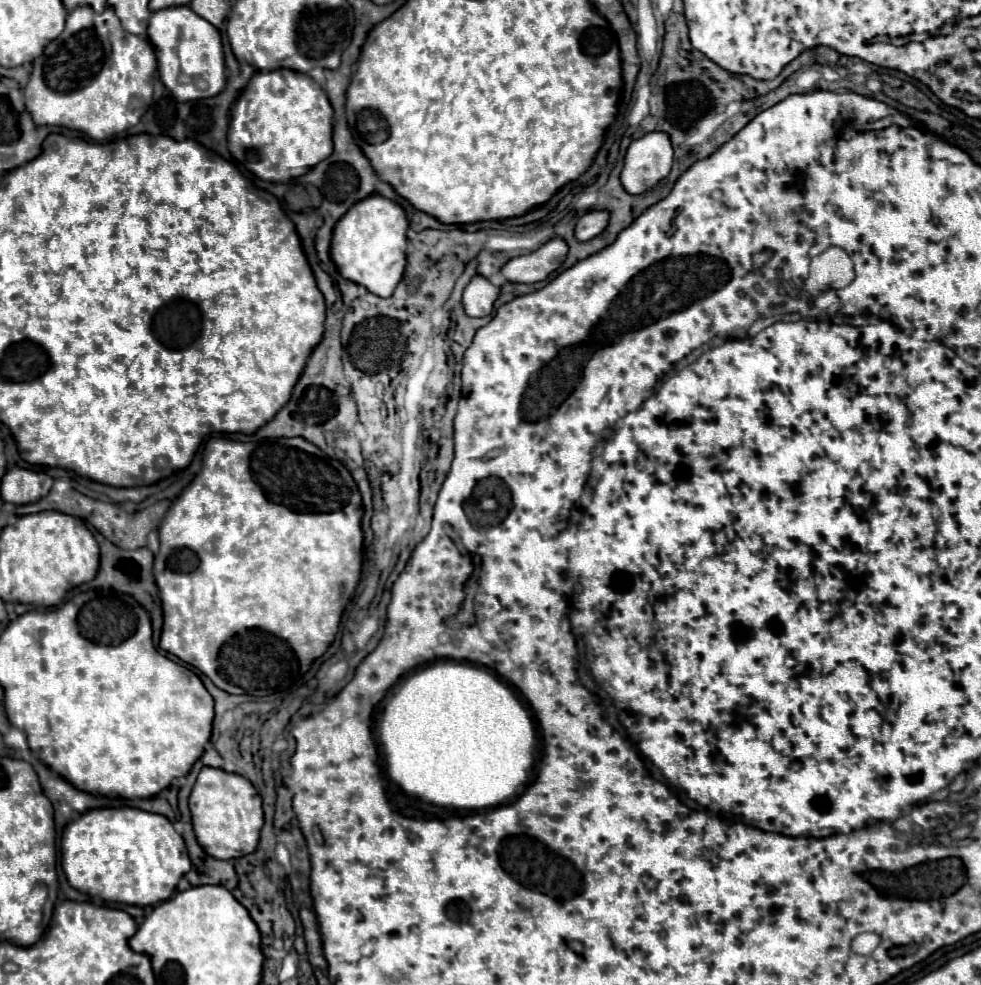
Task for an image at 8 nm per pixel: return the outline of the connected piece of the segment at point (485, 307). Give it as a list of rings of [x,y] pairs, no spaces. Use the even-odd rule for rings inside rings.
[[[475,276],[463,292],[463,308],[471,318],[483,318],[493,312],[493,302],[499,296],[499,288],[493,286],[487,278]]]

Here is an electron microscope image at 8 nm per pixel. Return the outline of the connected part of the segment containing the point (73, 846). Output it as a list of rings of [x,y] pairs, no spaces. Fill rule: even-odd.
[[[99,808],[81,814],[79,820],[65,828],[61,838],[61,866],[69,884],[83,894],[99,896],[105,902],[151,906],[171,898],[181,876],[191,870],[191,860],[181,834],[175,832],[165,816],[139,808]]]

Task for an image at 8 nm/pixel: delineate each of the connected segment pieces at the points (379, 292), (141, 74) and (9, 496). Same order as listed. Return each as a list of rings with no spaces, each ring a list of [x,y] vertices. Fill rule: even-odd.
[[[379,194],[353,204],[333,230],[331,258],[339,274],[355,284],[365,286],[375,296],[389,298],[405,270],[407,224],[405,210],[397,202]]]
[[[111,6],[101,14],[75,8],[67,16],[63,34],[33,62],[25,104],[35,124],[67,126],[103,142],[141,120],[153,100],[155,70],[155,52],[147,36],[125,32]]]
[[[11,468],[1,480],[1,498],[11,504],[31,504],[49,494],[53,478],[45,472]]]

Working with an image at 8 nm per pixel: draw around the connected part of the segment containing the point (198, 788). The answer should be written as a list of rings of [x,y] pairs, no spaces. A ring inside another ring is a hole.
[[[203,768],[189,796],[189,810],[193,814],[195,836],[209,856],[229,860],[251,854],[257,848],[259,830],[263,826],[263,810],[261,798],[247,778],[219,768]]]

